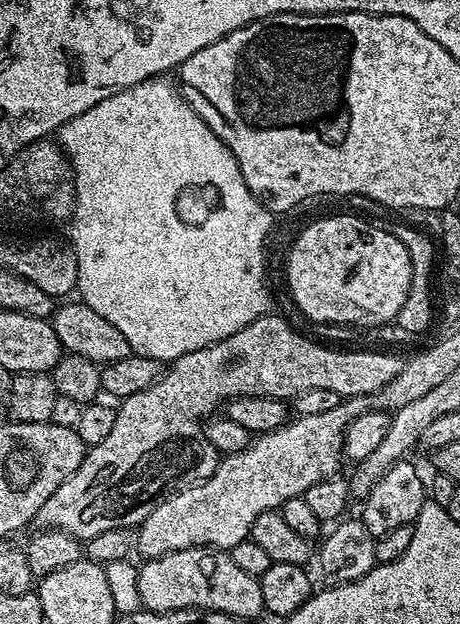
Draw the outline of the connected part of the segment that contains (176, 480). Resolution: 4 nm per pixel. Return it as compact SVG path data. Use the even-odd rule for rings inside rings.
M267 313L249 323L242 331L232 333L204 349L184 353L173 360L163 370L162 376L144 389L144 393L121 400L116 425L112 425L108 437L104 437L100 445L87 450L80 469L76 469L76 473L72 473L72 477L68 477L68 481L64 481L64 485L60 485L60 489L56 489L56 493L52 493L44 505L40 505L36 516L37 526L67 531L79 541L96 537L96 533L105 533L108 529L137 528L146 520L148 513L156 509L156 505L216 473L220 452L207 441L202 422L213 416L218 406L219 410L227 401L241 395L263 395L290 401L313 387L332 389L339 397L372 395L388 385L388 381L392 381L403 366L401 358L398 360L396 356L385 355L382 351L333 351L330 347L321 347L305 339L300 332L293 331L274 313Z

